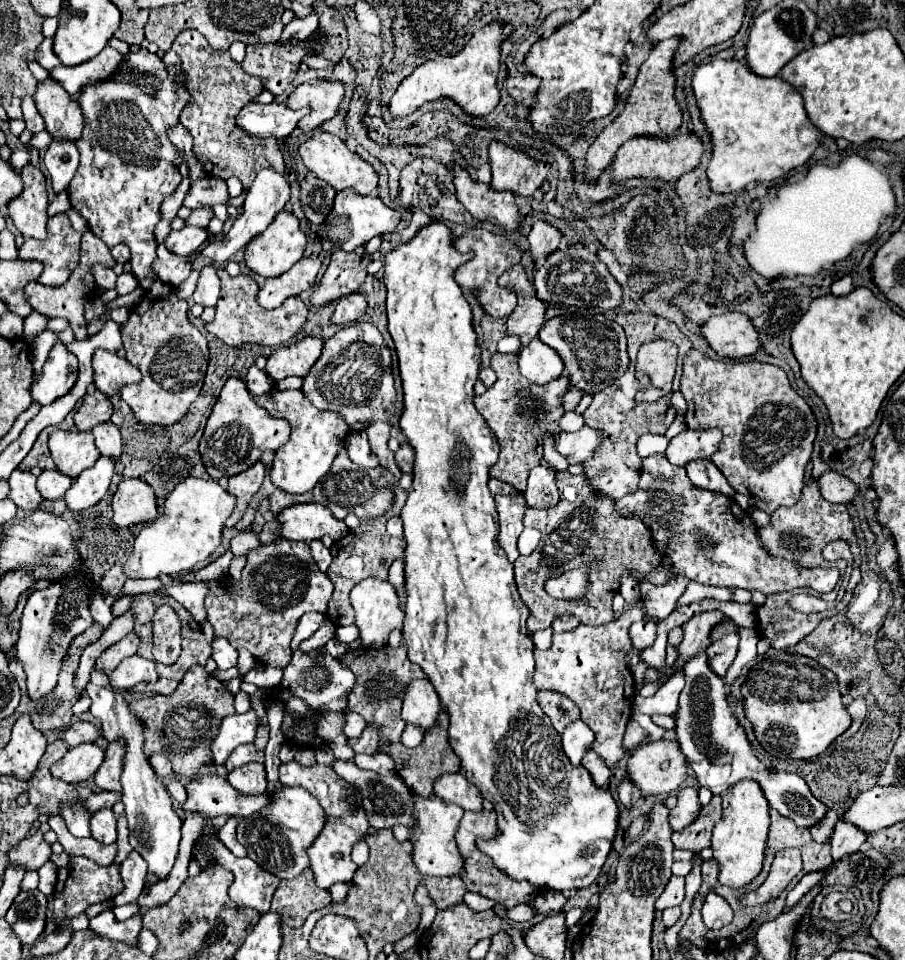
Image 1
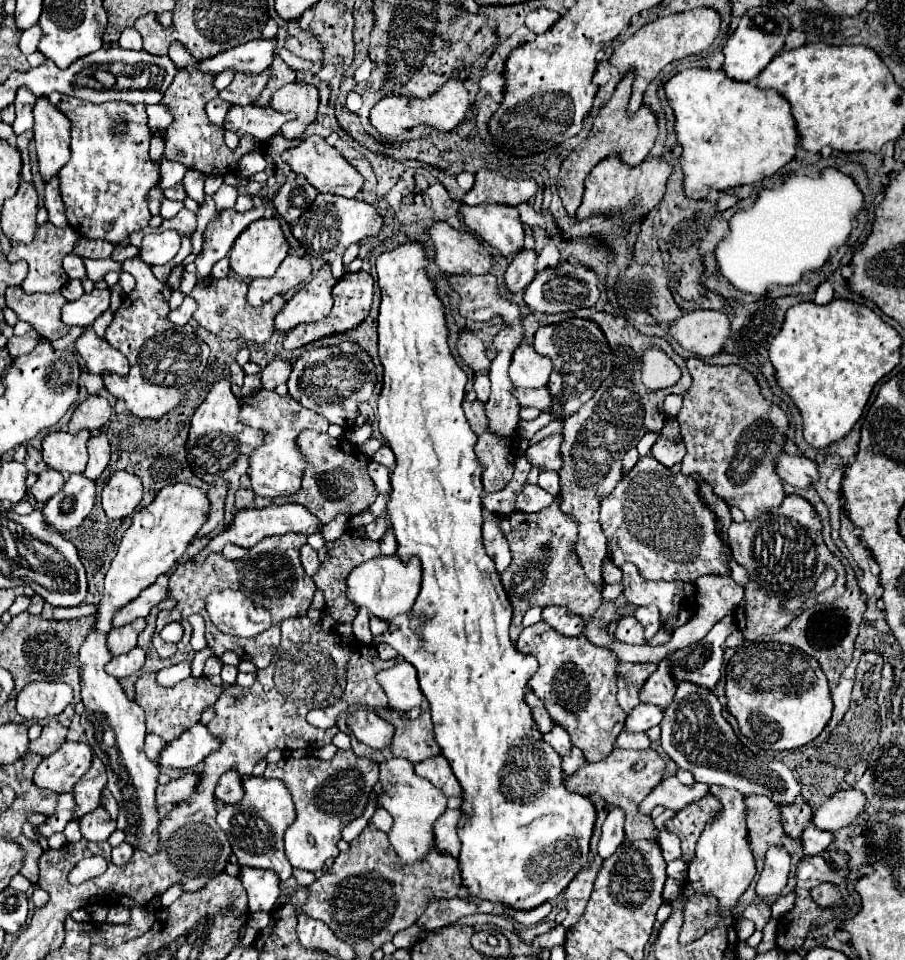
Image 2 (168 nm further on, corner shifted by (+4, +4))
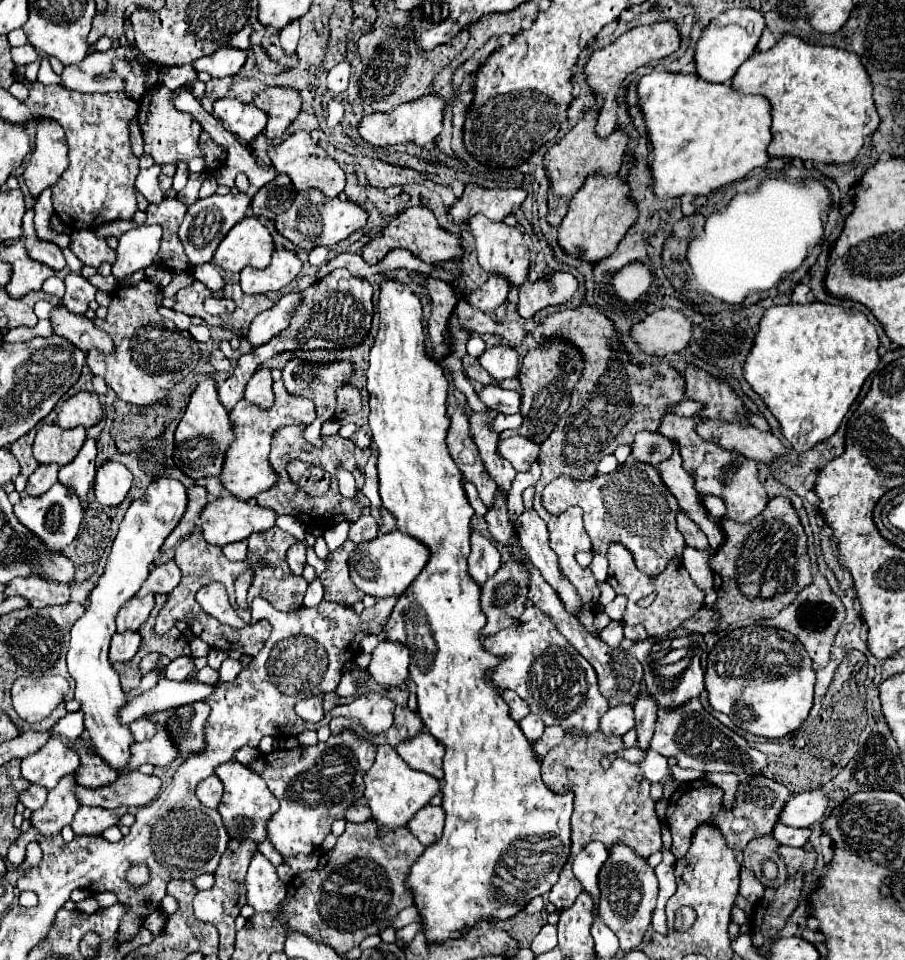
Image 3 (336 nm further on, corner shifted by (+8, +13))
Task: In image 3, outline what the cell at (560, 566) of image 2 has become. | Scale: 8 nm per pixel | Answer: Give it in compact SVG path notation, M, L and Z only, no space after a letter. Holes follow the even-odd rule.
M513 555L491 579L485 581L485 585L481 587L481 611L487 617L485 629L481 631L483 637L509 627L521 617L521 613L525 611L523 603L527 601L527 583L529 583L529 577L525 575L525 571L521 571L521 567L517 567L517 563L513 563Z

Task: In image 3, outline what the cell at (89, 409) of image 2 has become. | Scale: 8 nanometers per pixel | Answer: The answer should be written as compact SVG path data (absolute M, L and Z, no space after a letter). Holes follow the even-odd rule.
M79 391L67 401L63 401L57 413L57 425L63 429L73 429L77 425L93 427L101 419L101 405L95 393Z

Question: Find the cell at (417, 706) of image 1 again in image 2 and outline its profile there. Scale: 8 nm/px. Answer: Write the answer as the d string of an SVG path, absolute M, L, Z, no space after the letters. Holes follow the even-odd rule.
M399 660L397 666L389 670L381 670L377 674L379 684L383 686L389 704L397 712L407 712L411 708L419 708L425 702L425 696L421 692L419 680L417 680L417 670L413 664Z

